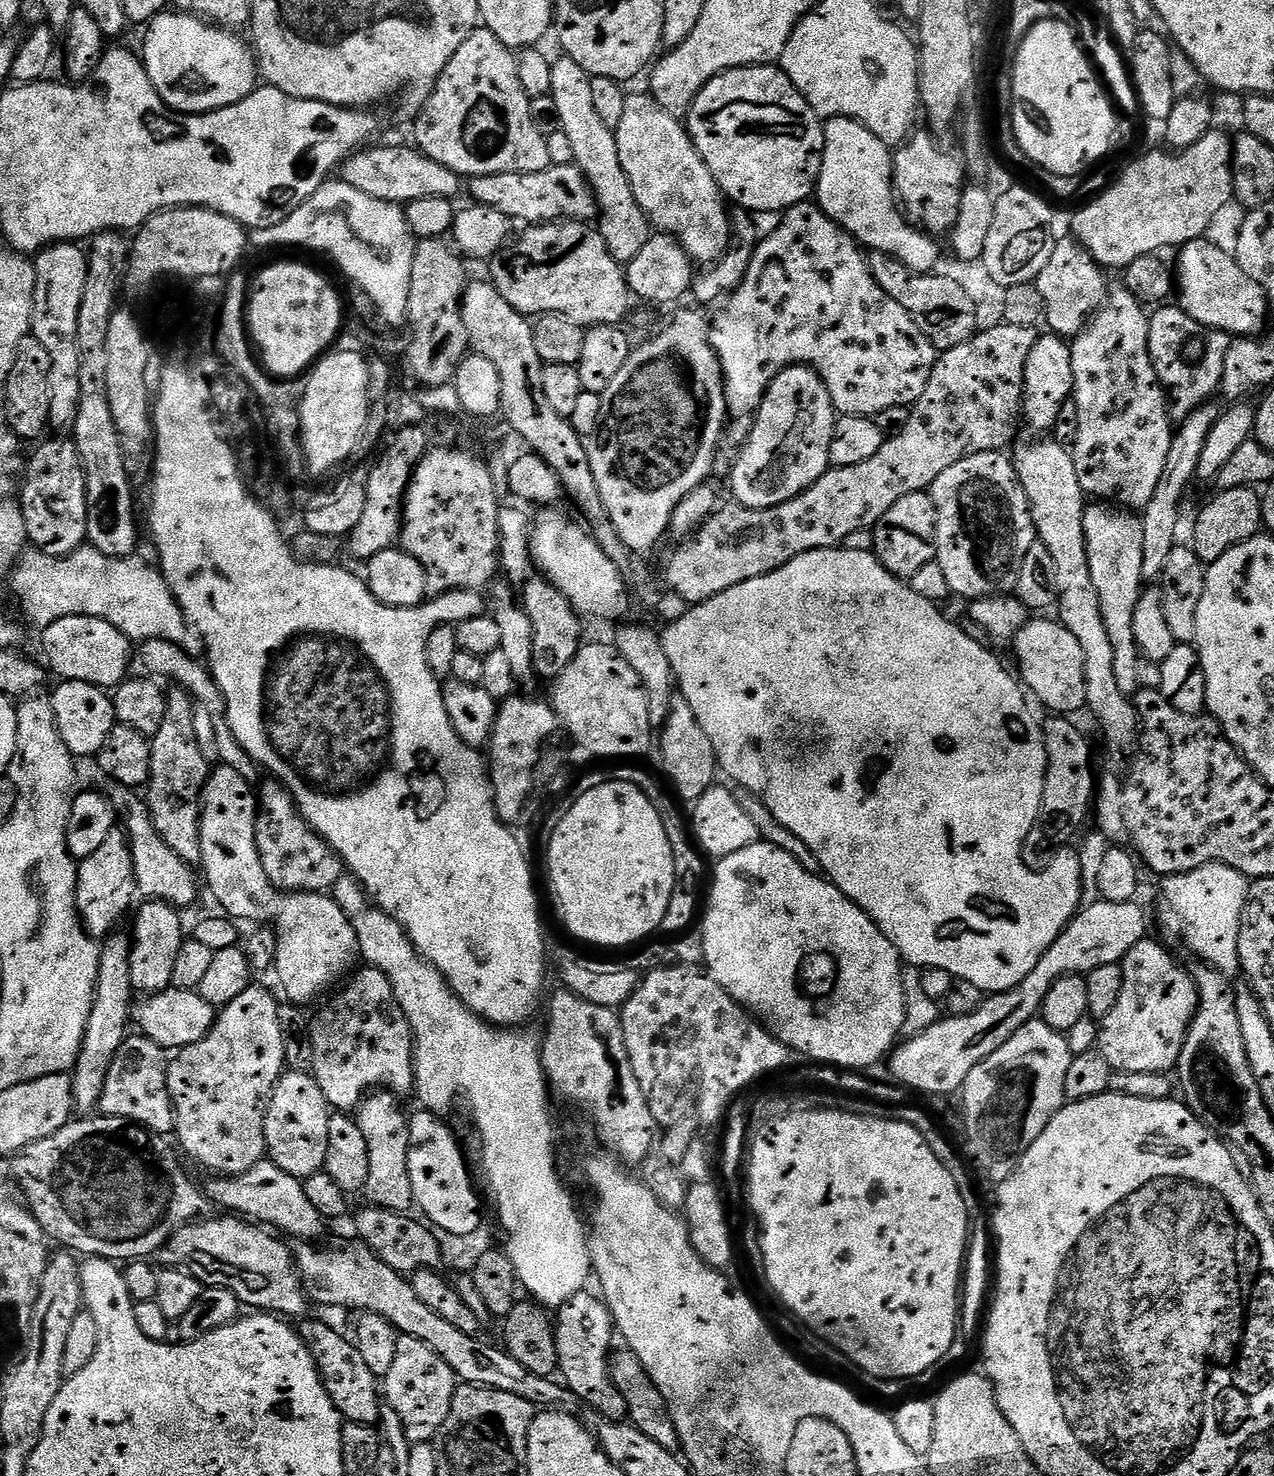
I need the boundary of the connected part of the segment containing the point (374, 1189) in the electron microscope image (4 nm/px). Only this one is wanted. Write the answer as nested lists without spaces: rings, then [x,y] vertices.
[[[376,1090],[364,1097],[354,1115],[358,1130],[366,1137],[366,1147],[370,1154],[370,1178],[366,1178],[364,1192],[377,1208],[388,1208],[392,1212],[407,1213],[414,1204],[414,1186],[410,1186],[410,1126],[409,1117],[404,1116],[401,1097],[387,1090]]]

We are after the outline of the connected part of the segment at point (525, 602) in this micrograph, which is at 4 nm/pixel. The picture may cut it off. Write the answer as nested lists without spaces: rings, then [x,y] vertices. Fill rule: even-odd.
[[[547,578],[529,579],[522,588],[522,607],[534,626],[534,662],[532,663],[535,675],[555,678],[562,670],[566,670],[568,663],[574,658],[574,654],[582,646],[582,620],[567,597],[563,595]]]

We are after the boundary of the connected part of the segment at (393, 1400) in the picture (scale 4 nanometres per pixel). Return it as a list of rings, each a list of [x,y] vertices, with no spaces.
[[[401,1335],[394,1362],[382,1377],[382,1396],[387,1407],[402,1418],[409,1444],[426,1444],[440,1436],[440,1427],[450,1414],[457,1387],[458,1381],[450,1366],[446,1366],[446,1362],[442,1362],[442,1358],[438,1358],[424,1340]]]

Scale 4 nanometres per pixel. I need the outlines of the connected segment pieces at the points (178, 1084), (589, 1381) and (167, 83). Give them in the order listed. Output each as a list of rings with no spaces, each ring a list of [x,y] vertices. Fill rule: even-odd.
[[[253,986],[247,988],[242,994],[238,994],[238,998],[234,998],[234,1002],[230,1002],[224,1008],[219,1009],[216,1022],[212,1029],[206,1034],[206,1038],[202,1038],[198,1042],[194,1042],[190,1046],[179,1049],[175,1053],[174,1059],[168,1066],[168,1089],[172,1095],[172,1105],[176,1107],[176,1131],[175,1139],[180,1139],[179,1147],[184,1147],[183,1155],[185,1157],[193,1156],[198,1163],[204,1168],[209,1168],[209,1173],[223,1174],[226,1176],[237,1176],[243,1172],[248,1172],[250,1166],[254,1166],[259,1160],[265,1159],[266,1145],[264,1143],[264,1115],[268,1113],[268,1103],[272,1101],[272,1092],[276,1088],[276,1084],[280,1081],[281,1076],[286,1071],[286,1063],[284,1057],[284,1038],[282,1026],[279,1024],[279,1010],[281,1005],[276,1002],[264,988]]]
[[[595,1291],[574,1294],[555,1313],[556,1349],[558,1350],[558,1376],[585,1409],[602,1414],[611,1420],[628,1420],[626,1398],[612,1381],[610,1353],[613,1351],[614,1325],[608,1305]]]
[[[179,10],[160,13],[153,20],[148,21],[146,31],[148,31],[148,37],[144,40],[144,52],[142,51],[144,68],[150,74],[150,82],[154,82],[160,97],[176,112],[189,114],[213,112],[242,102],[251,92],[256,91],[258,65],[253,49],[245,41],[244,45],[232,33],[235,31]]]

